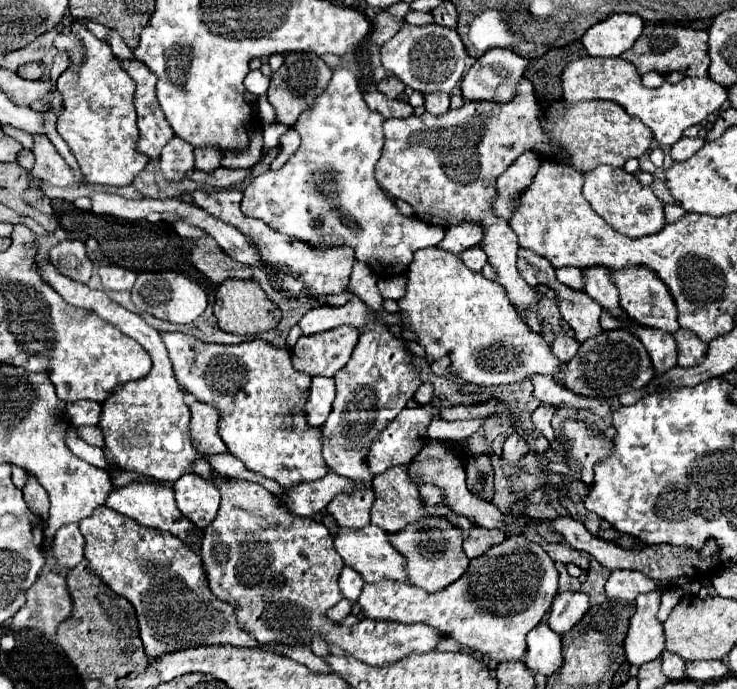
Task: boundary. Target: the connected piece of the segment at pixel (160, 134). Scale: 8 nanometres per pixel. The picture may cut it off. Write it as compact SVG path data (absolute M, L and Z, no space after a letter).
M122 61L128 75L136 81L134 105L138 111L140 141L138 149L148 157L158 157L164 145L172 139L172 127L164 117L156 98L157 76L140 61Z

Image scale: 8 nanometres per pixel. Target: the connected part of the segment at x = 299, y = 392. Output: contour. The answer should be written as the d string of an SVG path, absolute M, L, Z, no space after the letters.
M160 331L160 335L168 349L176 379L198 401L214 405L220 411L220 437L228 445L230 453L238 457L250 471L274 479L282 487L316 481L318 477L324 477L328 473L328 467L322 459L322 431L308 427L304 415L304 403L310 391L310 377L292 367L288 349L278 349L262 339L244 341L240 345L216 345L202 343L196 337L184 333Z

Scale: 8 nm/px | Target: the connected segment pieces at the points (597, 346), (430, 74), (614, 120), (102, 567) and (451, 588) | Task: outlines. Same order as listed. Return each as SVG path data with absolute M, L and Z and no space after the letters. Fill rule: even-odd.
M616 329L616 331L604 331L588 341L584 341L572 361L566 363L564 371L560 373L560 383L564 383L566 389L574 391L576 395L586 397L618 397L622 393L642 389L650 383L650 379L656 375L650 355L636 339L634 333Z
M404 23L400 31L380 49L382 67L388 73L394 73L404 85L412 87L420 93L448 93L456 87L464 71L464 59L468 57L462 39L456 29L448 29L442 25L408 25Z
M562 101L548 103L544 113L540 115L540 123L544 133L554 141L554 157L552 161L558 161L558 157L564 153L572 157L572 165L576 169L590 171L596 165L612 165L612 167L624 167L624 163L632 157L642 157L654 139L652 131L640 123L640 119L634 119L626 113L624 107L612 103L612 101L584 101L576 105L564 107Z
M108 507L96 509L90 517L80 521L80 531L86 539L86 549L84 557L90 561L90 569L118 595L128 597L128 601L134 605L136 615L138 615L138 625L140 625L140 637L144 643L146 655L152 659L174 653L180 649L188 647L200 647L200 645L234 645L234 647L264 647L270 651L276 651L280 655L286 655L308 669L316 673L328 673L328 665L322 661L322 657L316 657L310 647L290 647L290 645L260 645L246 629L242 629L236 621L232 605L220 601L208 587L208 579L202 567L202 559L198 553L188 549L178 537L172 537L170 533L158 531L158 529L148 529L138 525L134 519L124 517L122 513L116 513Z
M510 535L500 545L490 547L482 557L472 559L468 571L454 585L448 585L448 589L444 591L426 593L416 585L386 579L380 583L366 583L358 603L366 613L366 617L370 619L392 619L398 623L426 623L438 629L444 637L456 639L464 649L476 649L486 659L502 663L502 661L524 661L526 635L544 619L556 593L558 593L558 571L548 553L538 543L528 541L524 535Z

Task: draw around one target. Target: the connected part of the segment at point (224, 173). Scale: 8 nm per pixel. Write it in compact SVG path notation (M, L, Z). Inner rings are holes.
M192 167L190 179L208 187L216 187L216 189L228 189L232 185L238 185L240 181L244 181L248 177L248 169L226 169L220 167L216 169L216 173L200 173L200 169Z

